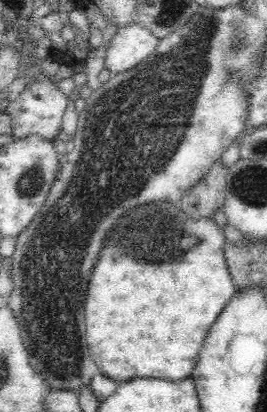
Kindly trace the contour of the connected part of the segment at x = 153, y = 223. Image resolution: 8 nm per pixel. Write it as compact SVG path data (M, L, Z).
M171 202L144 204L122 214L90 272L85 302L87 343L104 376L120 384L137 377L179 382L192 375L208 328L237 288L224 256L224 240L218 223L205 216L192 218Z

